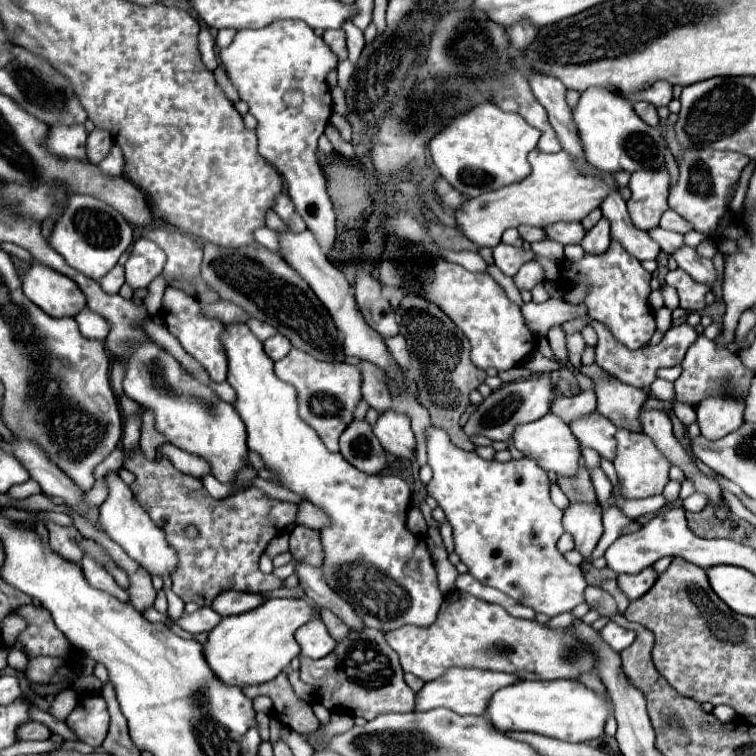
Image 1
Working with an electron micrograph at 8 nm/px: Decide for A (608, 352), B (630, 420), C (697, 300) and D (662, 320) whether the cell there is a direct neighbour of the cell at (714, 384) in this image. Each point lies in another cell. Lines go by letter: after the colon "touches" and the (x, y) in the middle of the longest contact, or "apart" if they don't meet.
A: touches (688, 349)
B: apart
C: apart
D: apart

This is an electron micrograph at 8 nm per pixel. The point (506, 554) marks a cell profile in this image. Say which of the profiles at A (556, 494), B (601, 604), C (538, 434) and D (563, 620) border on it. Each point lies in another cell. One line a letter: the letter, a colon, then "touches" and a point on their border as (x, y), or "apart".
A: touches (552, 500)
B: touches (583, 595)
C: touches (536, 463)
D: touches (559, 614)

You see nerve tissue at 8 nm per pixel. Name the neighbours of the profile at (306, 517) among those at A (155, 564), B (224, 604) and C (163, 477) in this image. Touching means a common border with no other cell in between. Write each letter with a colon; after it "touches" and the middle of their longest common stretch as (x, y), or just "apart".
A: apart
B: apart
C: touches (297, 513)

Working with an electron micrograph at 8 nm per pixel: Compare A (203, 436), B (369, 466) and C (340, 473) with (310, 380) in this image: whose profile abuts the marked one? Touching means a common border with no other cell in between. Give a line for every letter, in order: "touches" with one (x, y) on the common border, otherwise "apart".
A: apart
B: touches (342, 433)
C: touches (298, 411)

